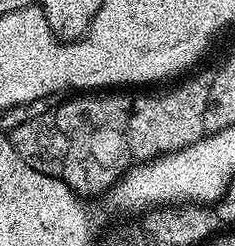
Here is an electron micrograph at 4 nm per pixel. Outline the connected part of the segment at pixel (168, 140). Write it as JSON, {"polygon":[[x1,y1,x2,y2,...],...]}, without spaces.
{"polygon":[[212,67,201,69,181,78,179,80,181,82,170,89,162,92,154,91,134,99,132,148,139,162,149,161,166,153,175,153,205,136,211,87,214,86,217,70]]}

